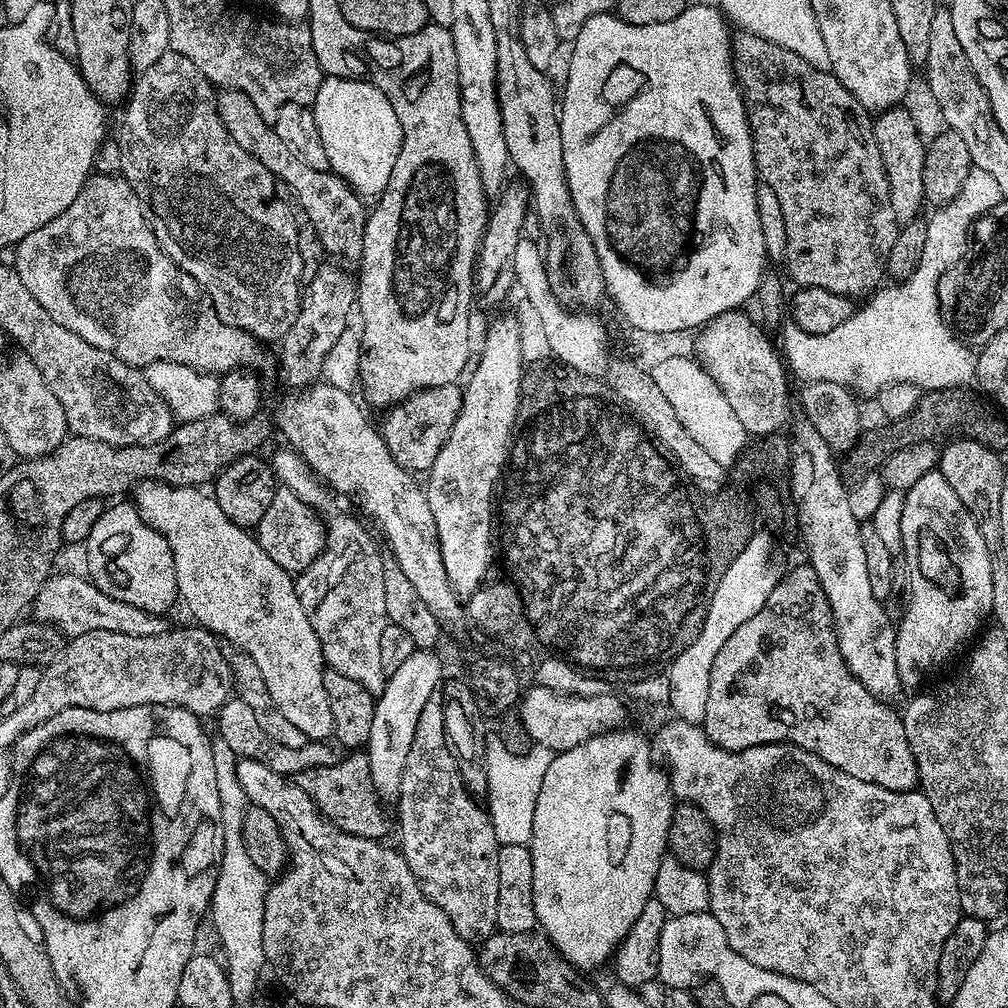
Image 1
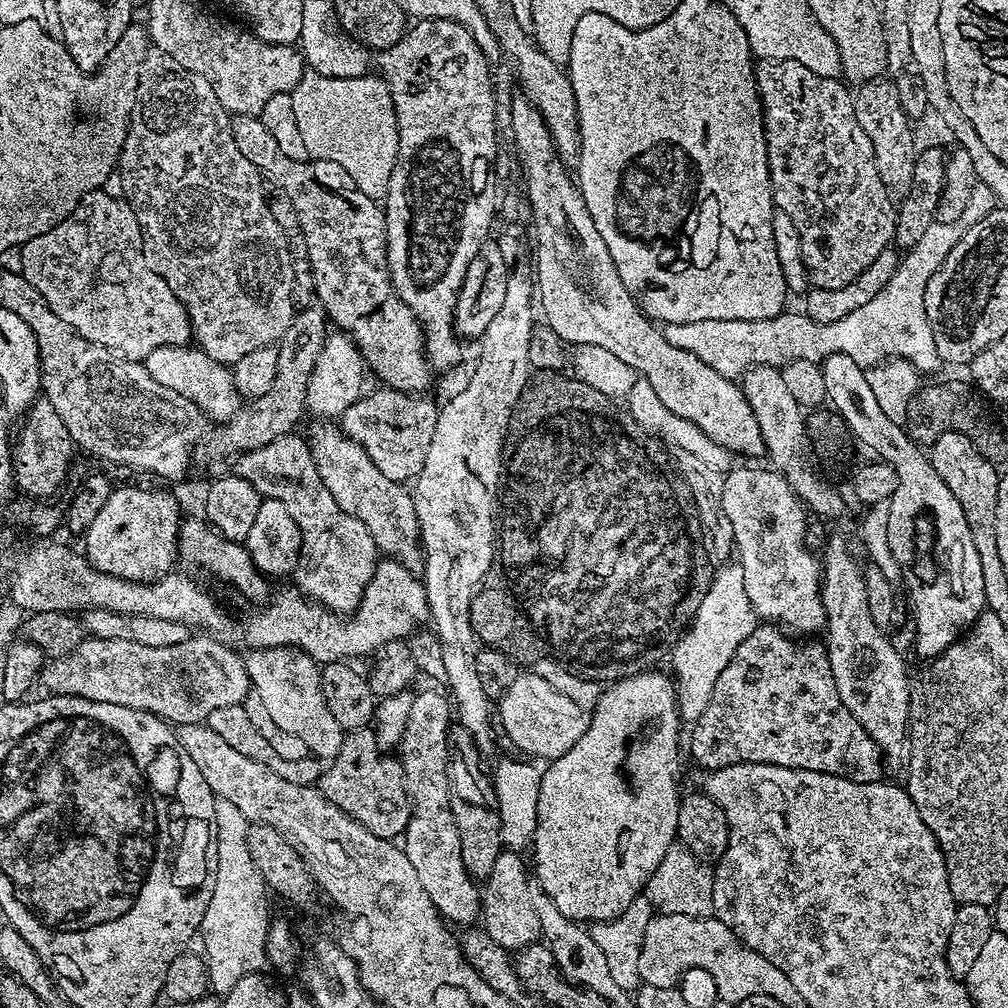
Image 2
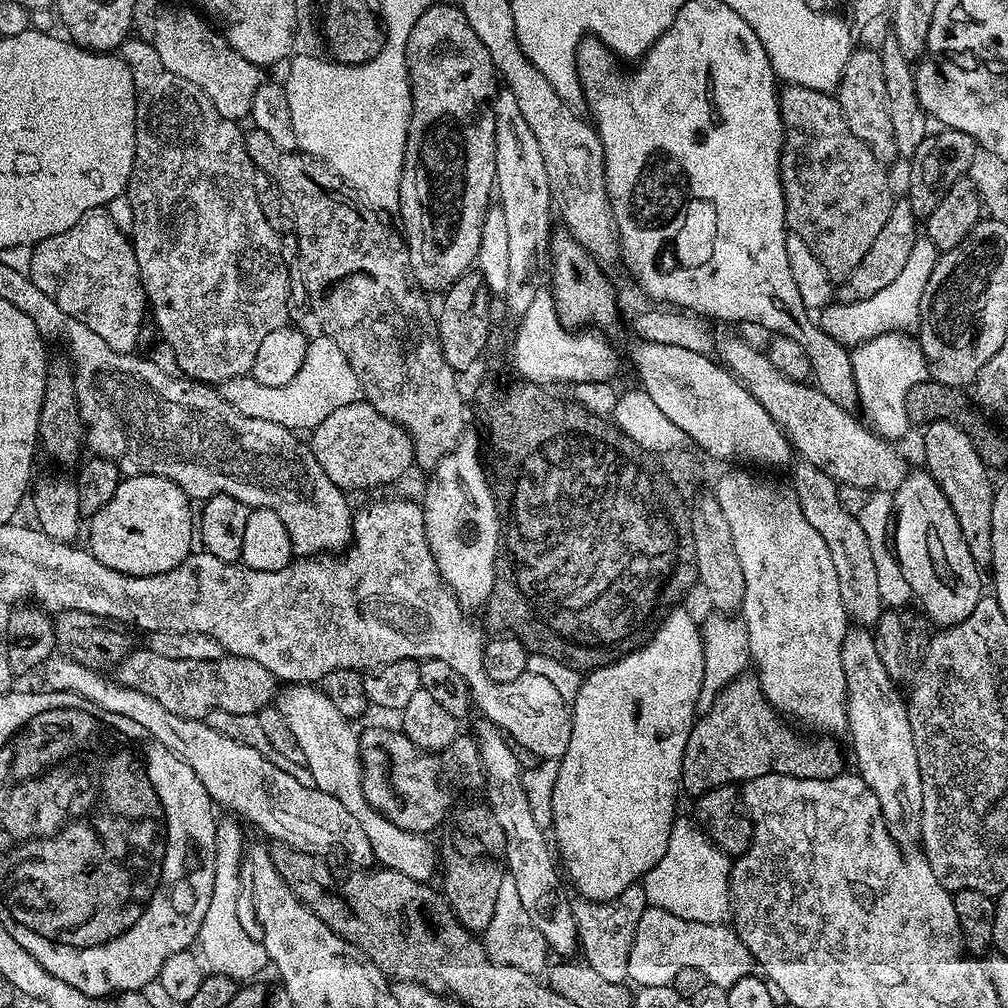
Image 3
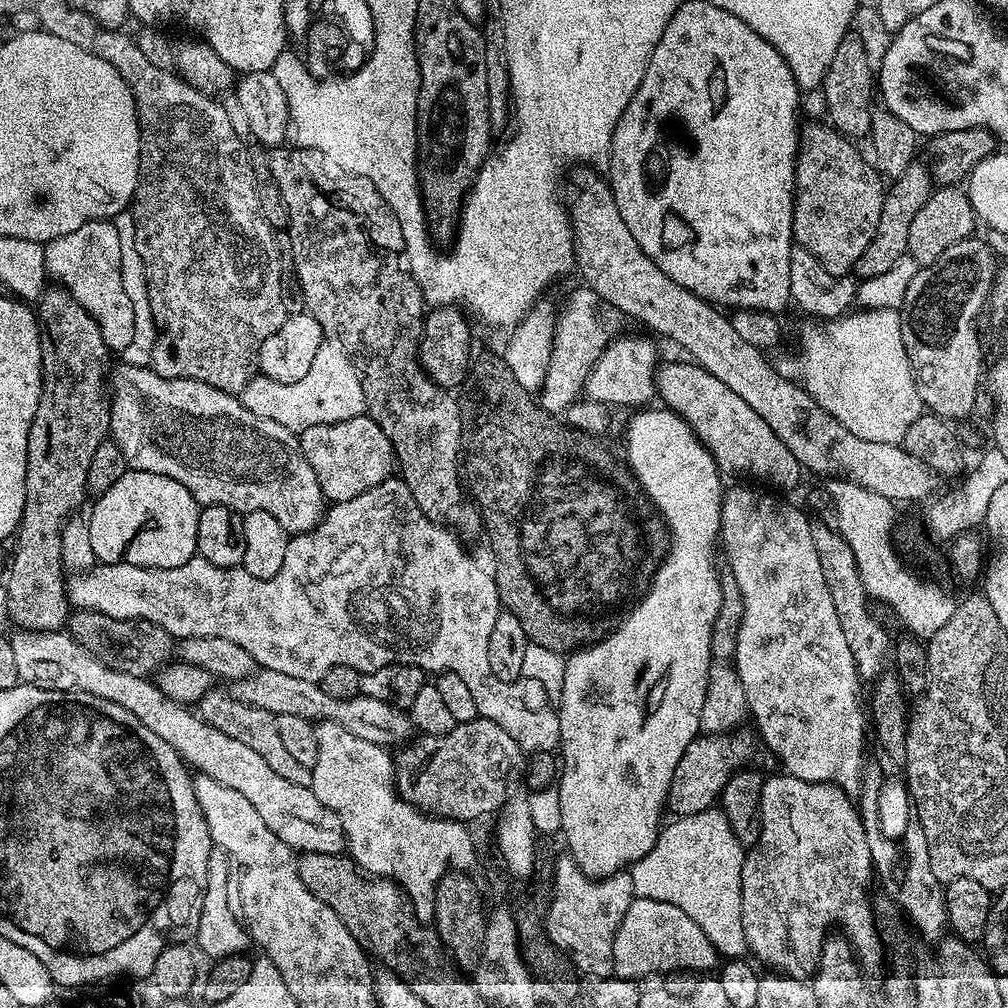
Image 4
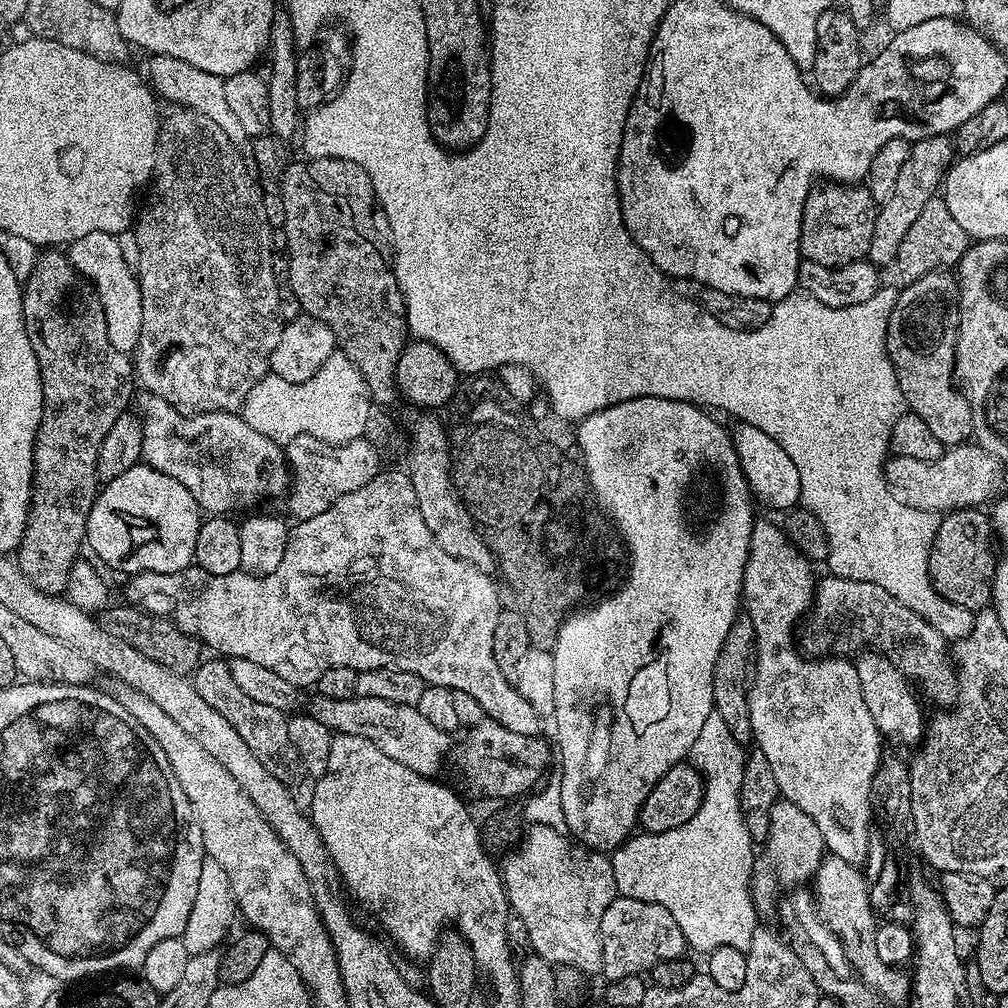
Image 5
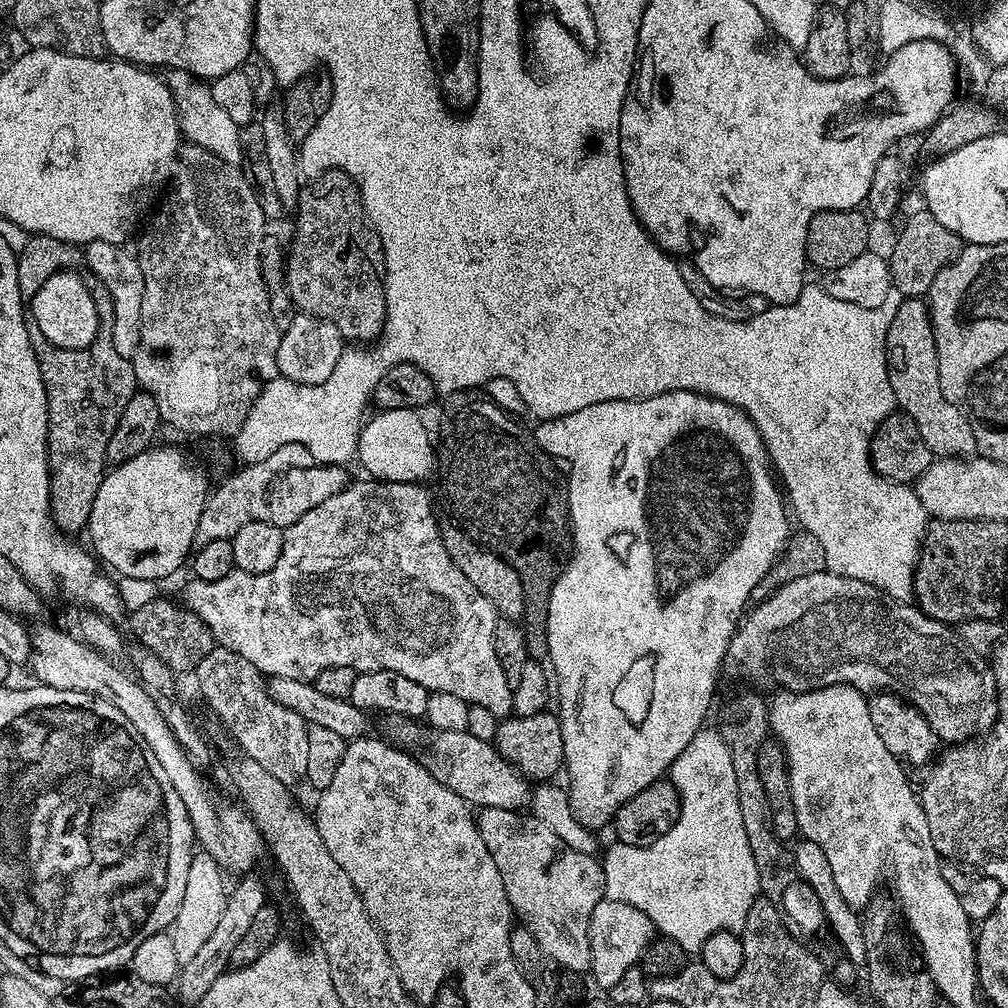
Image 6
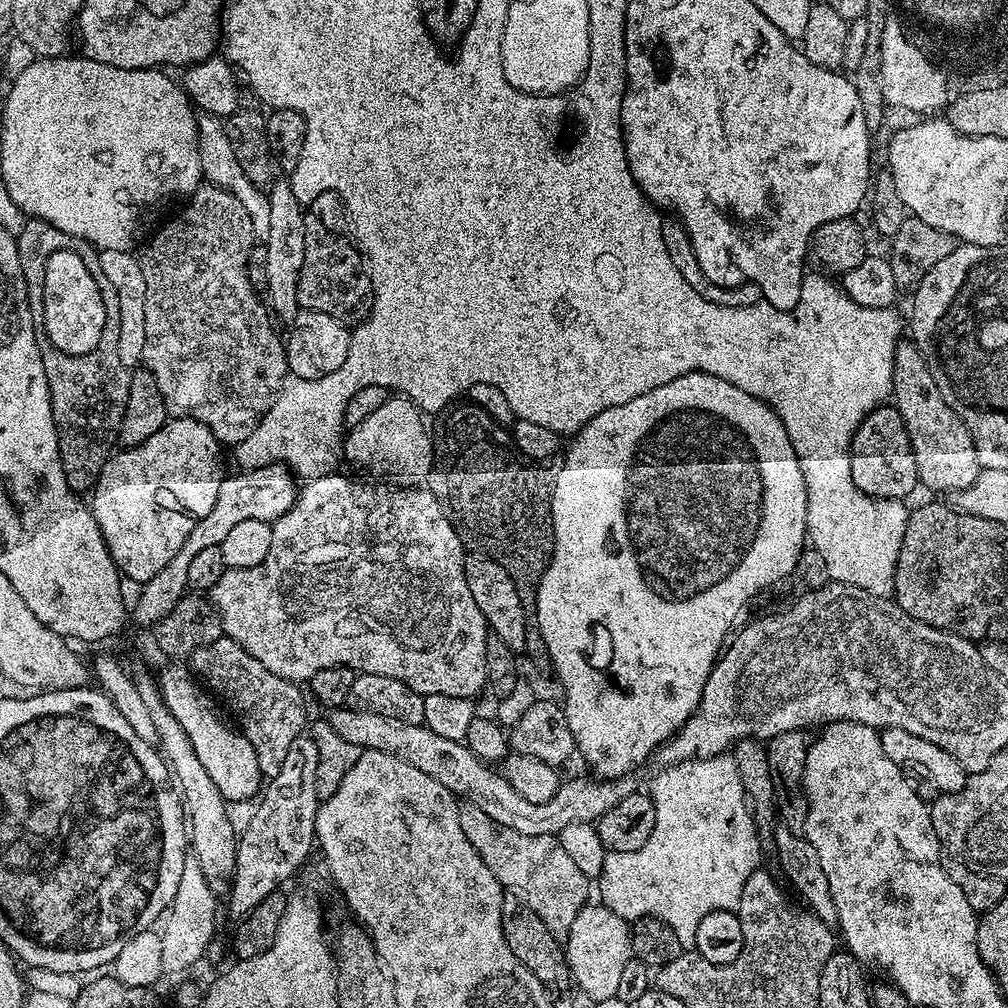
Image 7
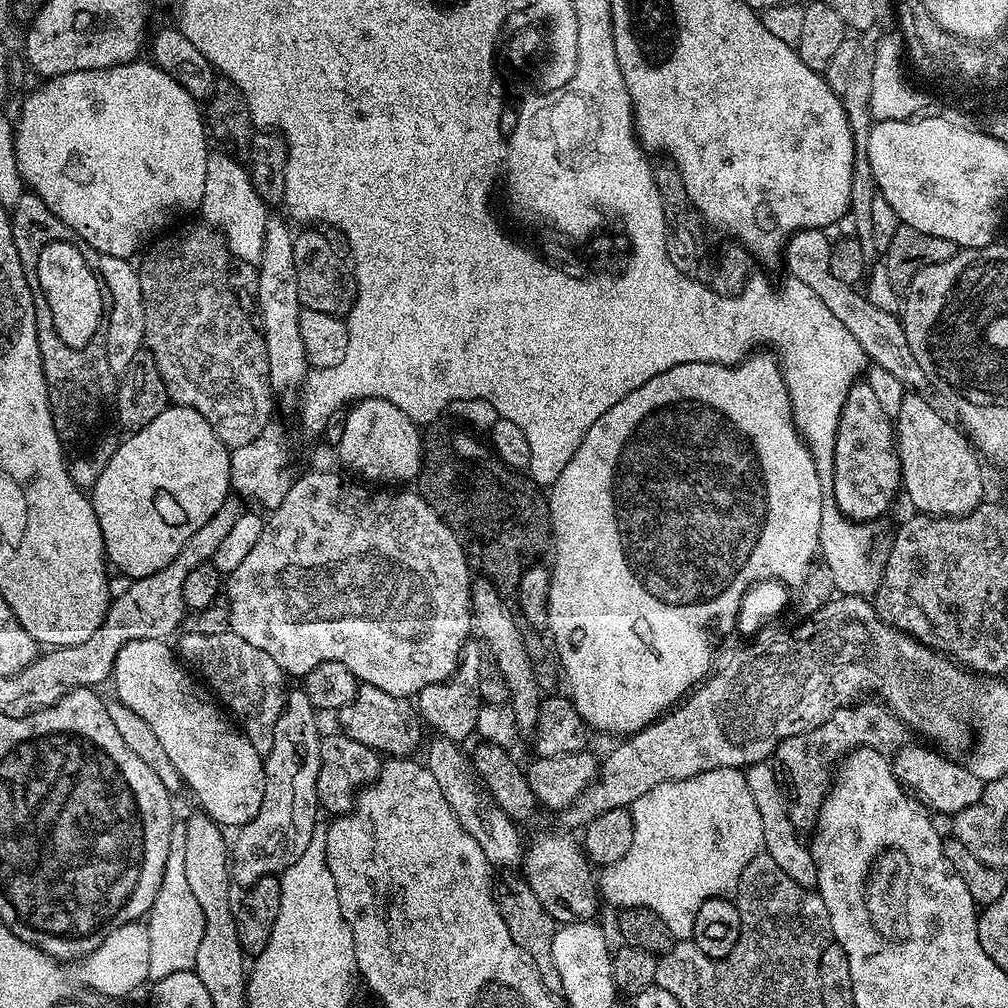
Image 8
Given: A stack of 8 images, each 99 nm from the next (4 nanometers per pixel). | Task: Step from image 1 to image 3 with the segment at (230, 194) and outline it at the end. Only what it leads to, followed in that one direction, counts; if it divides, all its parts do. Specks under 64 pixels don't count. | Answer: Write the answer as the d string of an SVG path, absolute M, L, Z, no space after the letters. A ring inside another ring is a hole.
M129 38L120 45L118 52L134 78L136 91L136 153L132 176L128 179L126 201L128 200L129 206L132 207L130 239L138 262L146 304L150 309L151 319L152 316L156 319L156 328L160 331L159 339L170 346L172 356L176 360L176 368L185 377L219 386L225 380L235 376L249 375L254 366L254 354L258 354L258 346L265 340L266 334L270 334L270 330L283 328L289 323L288 273L290 268L289 265L284 265L284 248L280 245L282 236L281 233L272 229L270 222L266 222L266 214L262 214L262 206L258 206L256 197L258 172L252 159L246 154L241 125L230 118L222 118L222 114L214 110L210 98L206 98L206 94L202 94L198 86L186 82L186 78L178 78L178 74L170 74L170 70L162 66L162 58L158 58L156 48L151 42Z

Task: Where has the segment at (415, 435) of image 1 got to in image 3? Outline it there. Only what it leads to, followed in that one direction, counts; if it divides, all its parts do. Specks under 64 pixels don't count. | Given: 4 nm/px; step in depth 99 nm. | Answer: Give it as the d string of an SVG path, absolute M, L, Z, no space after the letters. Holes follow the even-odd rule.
M357 398L353 404L338 406L334 414L322 418L319 426L311 429L310 436L312 436L310 447L318 466L326 470L326 478L330 478L334 486L343 488L348 494L352 494L355 488L376 488L379 484L392 484L414 464L412 439L409 438L408 433L382 414L378 414L378 410L374 410L374 406L370 406L363 398Z

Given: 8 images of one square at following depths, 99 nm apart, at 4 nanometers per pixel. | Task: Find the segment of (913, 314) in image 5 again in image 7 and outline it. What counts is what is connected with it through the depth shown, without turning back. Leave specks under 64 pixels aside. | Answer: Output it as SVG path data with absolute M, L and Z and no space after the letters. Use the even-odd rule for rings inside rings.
M908 338L901 339L896 346L892 363L891 399L898 414L902 414L902 422L906 422L920 484L932 492L949 494L970 487L982 470L974 442L970 438L970 430L966 430L962 418L958 418L946 398L942 398L942 390L938 390L934 374L930 374L922 354Z

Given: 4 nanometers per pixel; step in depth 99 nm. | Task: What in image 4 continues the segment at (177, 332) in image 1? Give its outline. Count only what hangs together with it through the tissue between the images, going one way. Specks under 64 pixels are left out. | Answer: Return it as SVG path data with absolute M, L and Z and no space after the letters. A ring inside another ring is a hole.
M111 219L91 220L86 226L78 226L70 234L62 238L54 238L44 245L44 258L49 281L64 288L94 318L98 330L102 330L104 344L113 353L120 352L128 344L132 336L132 323L136 320L136 312L132 309L132 300L124 289L124 276L120 273L120 232L115 228Z

